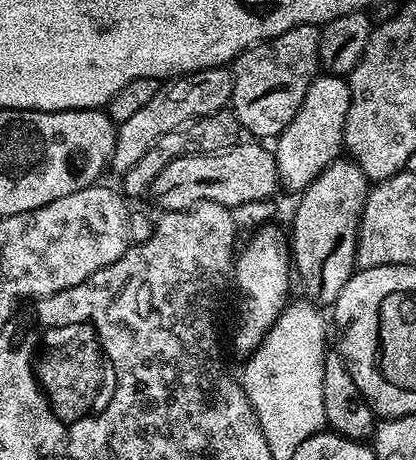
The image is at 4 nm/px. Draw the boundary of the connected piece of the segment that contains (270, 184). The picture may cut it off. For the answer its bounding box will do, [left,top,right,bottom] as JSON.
[149,141,280,212]

